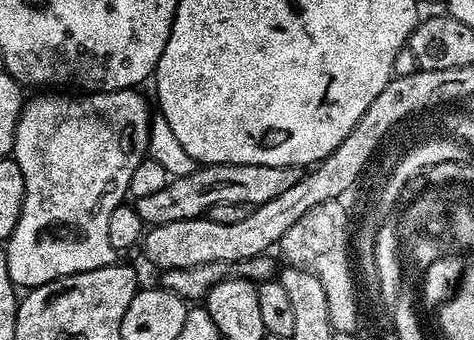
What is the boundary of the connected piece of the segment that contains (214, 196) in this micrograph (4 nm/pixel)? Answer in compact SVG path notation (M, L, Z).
M210 163L197 165L191 173L170 178L169 184L151 197L139 197L135 206L139 217L150 227L167 225L168 222L184 219L200 219L208 216L215 205L239 205L244 203L252 209L272 201L279 193L287 193L301 180L299 167L283 165L243 165L242 163Z

